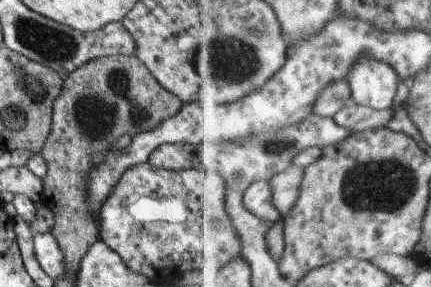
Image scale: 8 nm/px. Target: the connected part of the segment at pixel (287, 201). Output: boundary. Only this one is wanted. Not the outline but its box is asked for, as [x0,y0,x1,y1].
[271,162,306,217]

